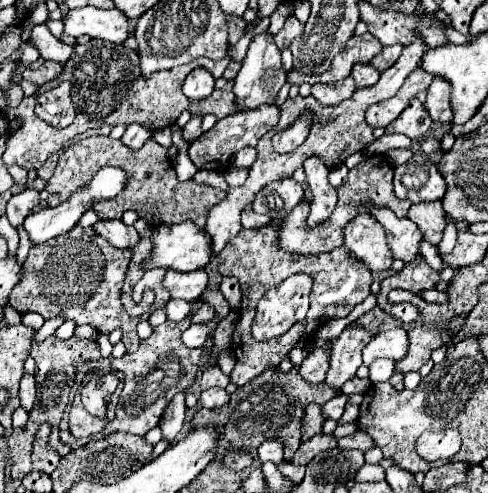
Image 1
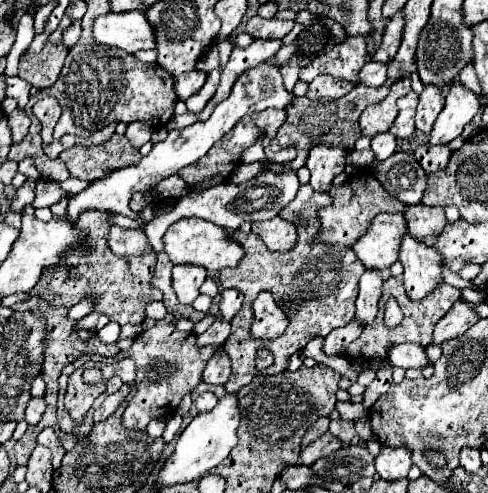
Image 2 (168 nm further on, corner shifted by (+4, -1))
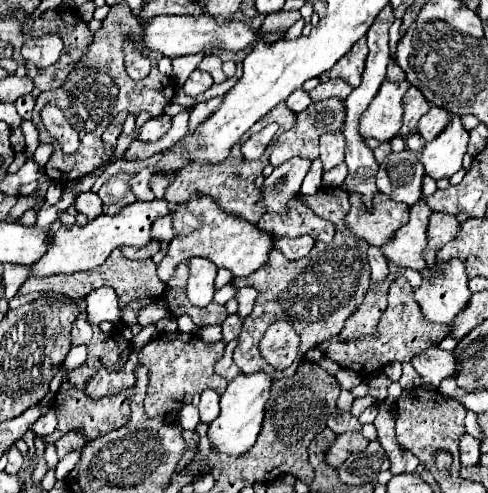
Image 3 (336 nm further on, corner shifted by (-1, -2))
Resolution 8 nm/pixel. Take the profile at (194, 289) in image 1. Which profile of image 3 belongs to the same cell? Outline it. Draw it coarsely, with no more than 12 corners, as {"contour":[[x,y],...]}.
{"contour":[[207,258],[189,260],[187,296],[195,306],[213,300],[217,266]]}

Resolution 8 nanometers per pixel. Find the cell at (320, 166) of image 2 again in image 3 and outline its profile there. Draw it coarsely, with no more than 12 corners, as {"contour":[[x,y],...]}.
{"contour":[[343,132],[321,136],[323,170],[329,172],[345,158]]}

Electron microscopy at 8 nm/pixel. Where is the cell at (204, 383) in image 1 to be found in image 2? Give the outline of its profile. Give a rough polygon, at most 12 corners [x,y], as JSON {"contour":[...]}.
{"contour":[[226,353],[212,357],[202,381],[224,385],[230,377]]}

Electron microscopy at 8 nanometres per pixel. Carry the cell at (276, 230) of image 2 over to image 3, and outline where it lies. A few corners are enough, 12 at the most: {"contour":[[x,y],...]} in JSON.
{"contour":[[311,236],[277,238],[275,246],[289,258],[305,258],[315,240]]}

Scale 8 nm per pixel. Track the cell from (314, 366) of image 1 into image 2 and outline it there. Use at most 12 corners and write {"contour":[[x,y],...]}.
{"contour":[[350,321],[328,333],[326,355],[340,355],[360,337],[362,325]]}

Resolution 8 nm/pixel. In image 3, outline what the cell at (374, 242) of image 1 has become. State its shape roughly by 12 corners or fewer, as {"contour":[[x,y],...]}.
{"contour":[[411,206],[405,228],[383,246],[389,262],[413,270],[427,266],[427,224],[433,210]]}

